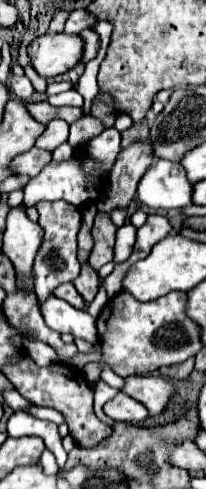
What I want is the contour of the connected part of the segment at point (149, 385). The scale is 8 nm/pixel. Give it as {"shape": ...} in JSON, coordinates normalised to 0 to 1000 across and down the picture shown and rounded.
{"shape":[[[650,765],[650,769],[612,773],[602,781],[612,785],[602,785],[592,802],[641,810],[650,818],[689,822],[718,834],[728,851],[767,851],[806,834],[816,818],[835,814],[835,802],[845,802],[845,789],[806,773]]]}

